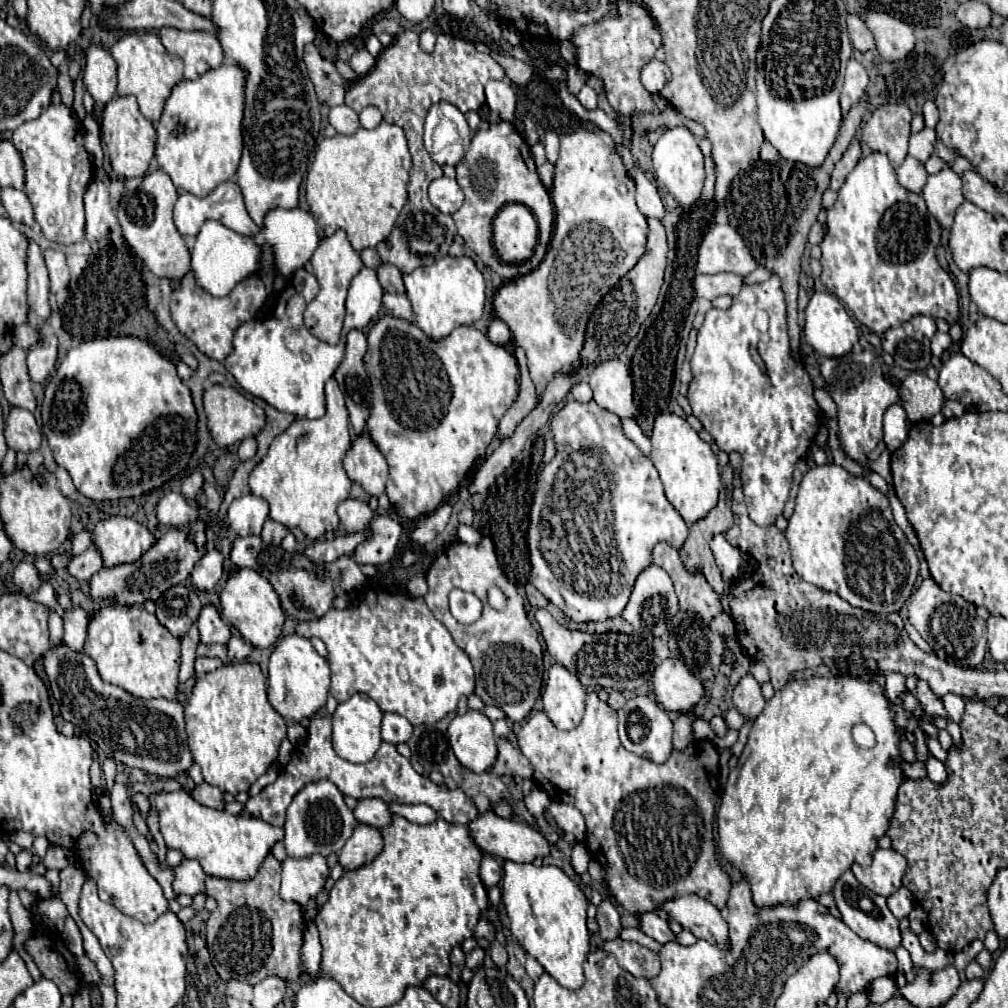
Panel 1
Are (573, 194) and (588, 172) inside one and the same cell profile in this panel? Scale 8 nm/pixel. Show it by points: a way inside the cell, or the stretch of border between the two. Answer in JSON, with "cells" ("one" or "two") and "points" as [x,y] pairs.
{"cells":"one","points":[[581,182]]}

